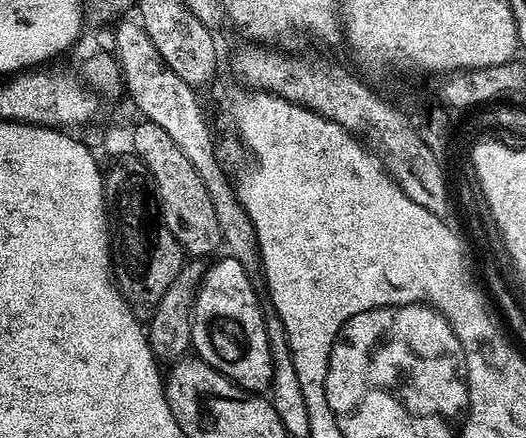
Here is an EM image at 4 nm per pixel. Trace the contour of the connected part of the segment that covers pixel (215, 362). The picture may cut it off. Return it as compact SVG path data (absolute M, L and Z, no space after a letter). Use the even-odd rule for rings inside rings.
M228 255L222 259L218 264L208 265L197 295L191 348L200 359L206 360L216 372L221 372L240 388L261 394L273 382L273 359L267 342L265 317L239 262Z

